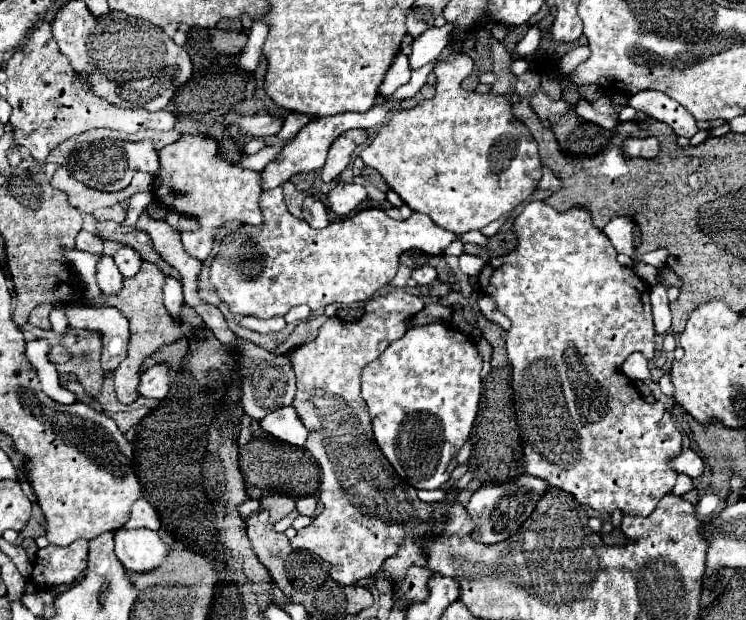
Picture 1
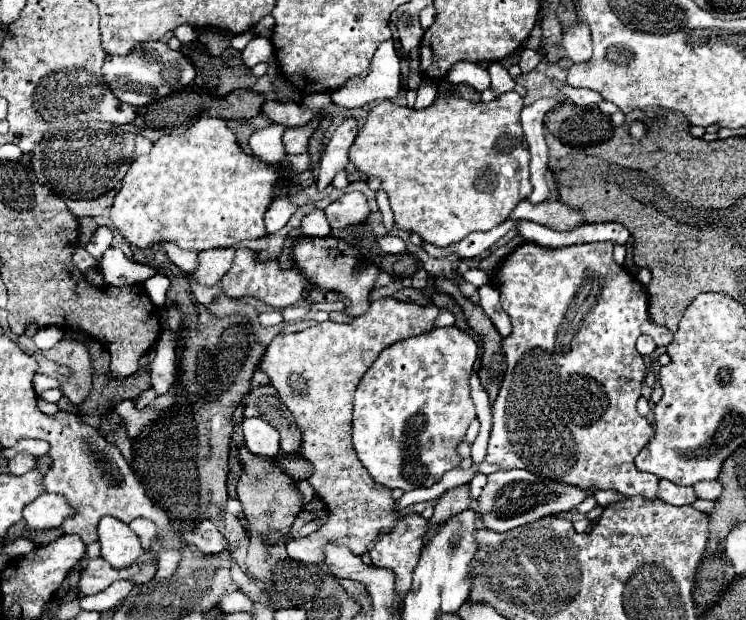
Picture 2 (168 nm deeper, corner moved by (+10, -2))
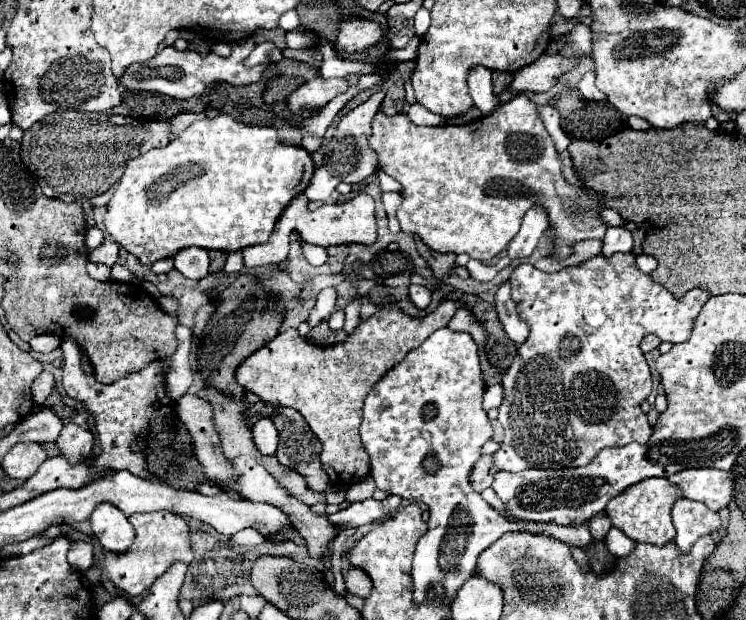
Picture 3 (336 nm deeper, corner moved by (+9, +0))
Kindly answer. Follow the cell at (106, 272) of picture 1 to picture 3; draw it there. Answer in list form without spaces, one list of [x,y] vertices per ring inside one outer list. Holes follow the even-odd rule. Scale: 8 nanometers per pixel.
[[[90,228],[86,234],[86,248],[96,250],[104,242],[104,232],[100,228]]]

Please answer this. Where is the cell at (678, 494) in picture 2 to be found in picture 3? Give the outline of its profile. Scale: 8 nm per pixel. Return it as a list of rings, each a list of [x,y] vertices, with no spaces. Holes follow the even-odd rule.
[[[646,478],[646,480],[638,482],[638,484],[628,486],[622,494],[612,498],[606,504],[604,512],[612,520],[612,526],[620,528],[634,542],[666,544],[666,542],[674,540],[674,536],[676,536],[670,512],[672,512],[674,502],[680,500],[680,498],[682,498],[680,488],[676,484],[672,484],[670,480],[666,480],[666,478]]]

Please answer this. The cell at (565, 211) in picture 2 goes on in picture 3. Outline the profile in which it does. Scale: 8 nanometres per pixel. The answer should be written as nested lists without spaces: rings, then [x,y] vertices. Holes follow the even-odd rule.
[[[614,209],[602,210],[600,212],[600,222],[602,224],[606,224],[606,226],[615,226],[615,227],[623,227],[627,222],[620,216],[620,213]]]

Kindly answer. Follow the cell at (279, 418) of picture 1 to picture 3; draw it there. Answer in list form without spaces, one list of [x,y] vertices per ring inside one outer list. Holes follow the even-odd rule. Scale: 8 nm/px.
[[[260,418],[252,426],[252,438],[254,438],[254,444],[260,450],[260,454],[274,454],[276,452],[278,432],[268,418]]]

